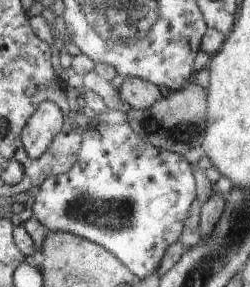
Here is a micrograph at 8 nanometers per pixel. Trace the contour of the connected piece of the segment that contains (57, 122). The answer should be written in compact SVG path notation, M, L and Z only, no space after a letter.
M52 100L45 101L22 131L26 153L32 158L39 158L46 153L62 129L64 129L62 107Z

